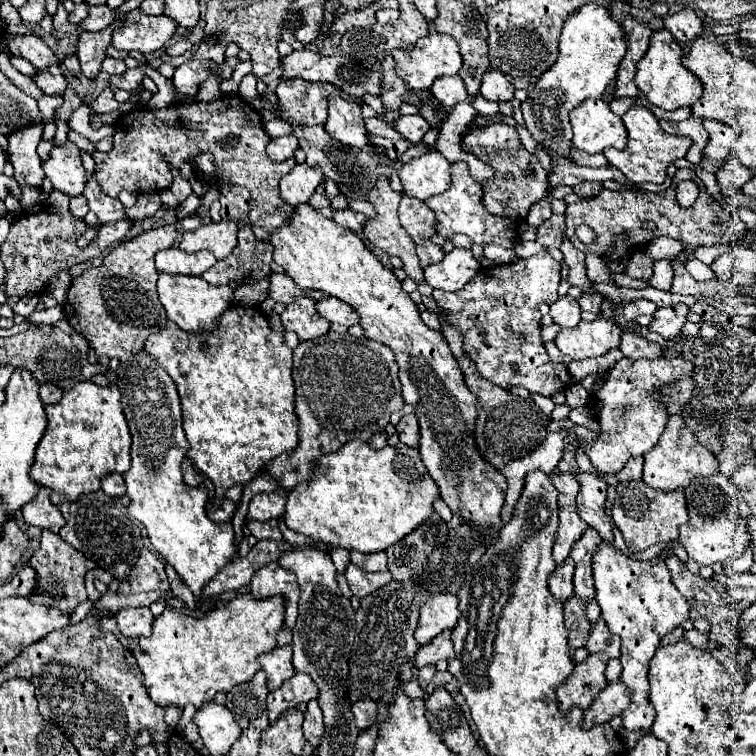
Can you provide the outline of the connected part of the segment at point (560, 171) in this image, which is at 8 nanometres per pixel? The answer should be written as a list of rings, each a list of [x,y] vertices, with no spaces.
[[[553,158],[553,169],[549,174],[549,191],[561,186],[573,186],[584,181],[605,182],[605,180],[617,180],[619,184],[625,184],[627,178],[613,166],[609,168],[581,168],[577,164],[569,164],[569,160]]]

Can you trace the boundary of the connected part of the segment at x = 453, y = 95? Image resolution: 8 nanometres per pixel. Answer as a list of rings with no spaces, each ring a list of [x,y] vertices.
[[[441,76],[433,82],[433,86],[429,88],[433,92],[433,96],[437,96],[437,100],[441,100],[441,104],[445,104],[445,108],[453,108],[455,104],[467,100],[467,92],[465,92],[465,84],[459,76]]]

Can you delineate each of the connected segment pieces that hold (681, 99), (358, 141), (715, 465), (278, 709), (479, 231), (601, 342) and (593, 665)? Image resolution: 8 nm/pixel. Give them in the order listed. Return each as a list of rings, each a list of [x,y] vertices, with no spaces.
[[[663,28],[653,32],[649,48],[645,56],[637,64],[635,84],[643,92],[643,96],[663,108],[663,110],[677,110],[681,106],[693,106],[701,98],[701,80],[687,72],[685,64],[681,64],[681,56],[685,56],[685,50],[675,42],[675,38]]]
[[[329,96],[329,118],[325,130],[329,136],[349,148],[361,150],[367,146],[367,130],[363,124],[361,108],[353,102],[341,100],[339,96]]]
[[[681,414],[669,416],[669,422],[657,446],[645,454],[643,482],[655,490],[669,492],[675,488],[687,488],[693,478],[705,478],[705,476],[711,476],[713,472],[719,472],[719,460],[715,458],[715,454],[709,448],[705,448],[697,440],[697,436],[693,436],[693,430],[685,424]]]
[[[297,672],[289,682],[285,682],[279,690],[269,692],[267,706],[269,706],[269,724],[275,724],[281,714],[289,708],[295,708],[301,702],[309,702],[317,698],[317,686],[309,674]]]
[[[455,162],[451,164],[451,188],[443,194],[431,196],[427,200],[427,206],[435,212],[437,218],[437,234],[443,238],[449,238],[453,234],[467,234],[475,244],[487,246],[487,244],[499,244],[503,248],[513,248],[517,244],[517,224],[491,216],[483,206],[481,206],[481,184],[469,174],[469,168],[465,162]]]
[[[605,318],[595,322],[581,322],[577,328],[561,328],[555,344],[571,360],[585,360],[603,356],[611,348],[619,346],[621,328]]]
[[[591,654],[583,664],[577,664],[573,674],[557,688],[557,702],[561,712],[569,712],[573,706],[579,706],[587,710],[597,692],[605,688],[607,678],[605,678],[605,668],[607,668],[607,656],[601,654]]]

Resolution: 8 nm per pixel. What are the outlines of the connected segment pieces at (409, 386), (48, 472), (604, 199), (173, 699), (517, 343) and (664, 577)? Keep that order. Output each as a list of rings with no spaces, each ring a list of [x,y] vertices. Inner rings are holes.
[[[301,204],[289,224],[281,226],[271,234],[271,244],[275,246],[273,260],[285,268],[285,272],[301,286],[309,290],[321,290],[327,294],[337,296],[339,300],[347,302],[357,314],[359,314],[359,326],[365,332],[365,338],[377,340],[385,346],[389,346],[395,354],[395,360],[399,364],[399,382],[403,388],[403,400],[405,404],[415,406],[415,416],[419,420],[421,428],[421,440],[419,440],[419,454],[421,460],[429,472],[429,476],[437,482],[441,490],[443,502],[451,508],[453,514],[457,514],[465,524],[473,524],[481,536],[485,536],[485,548],[493,546],[497,542],[497,532],[501,532],[501,508],[505,504],[505,476],[489,464],[473,438],[473,428],[477,422],[477,398],[473,392],[469,392],[463,372],[455,360],[455,356],[449,350],[447,340],[441,336],[441,332],[431,330],[423,324],[419,318],[417,304],[409,298],[407,292],[403,292],[401,282],[397,276],[385,268],[361,242],[357,234],[351,230],[335,224],[333,220],[325,218],[321,212],[313,210],[309,204]]]
[[[81,382],[69,392],[63,394],[63,400],[57,404],[47,404],[47,430],[37,444],[35,452],[35,462],[31,466],[31,476],[39,486],[51,488],[51,502],[53,504],[63,504],[67,500],[77,500],[81,494],[89,494],[99,490],[99,482],[103,476],[111,472],[125,474],[131,464],[131,436],[129,436],[129,426],[125,424],[125,416],[121,412],[121,392],[119,386],[109,384],[109,386],[97,386],[93,382]]]
[[[681,168],[675,172],[671,186],[663,192],[663,194],[653,194],[653,192],[641,192],[641,190],[621,190],[621,192],[613,192],[613,190],[601,190],[597,196],[581,200],[577,204],[569,204],[567,212],[567,232],[565,236],[575,244],[575,248],[579,248],[585,254],[597,254],[597,256],[609,256],[615,248],[615,240],[619,238],[619,234],[625,236],[625,250],[627,252],[635,252],[639,246],[649,244],[651,240],[659,238],[659,236],[669,236],[677,242],[683,244],[683,252],[687,256],[693,256],[693,252],[697,248],[703,246],[713,246],[713,244],[729,244],[729,242],[741,242],[747,236],[747,226],[743,220],[739,220],[735,214],[731,214],[723,204],[719,204],[717,200],[713,200],[707,190],[703,180],[687,168]],[[681,180],[693,180],[699,184],[701,192],[699,198],[695,200],[695,204],[691,208],[681,208],[677,198],[675,198],[675,188]],[[645,222],[653,222],[655,228],[647,230]],[[579,224],[587,224],[595,230],[597,238],[593,244],[585,246],[579,242],[579,238],[575,236],[575,228]]]
[[[251,594],[219,604],[203,618],[165,608],[153,622],[153,634],[139,638],[139,646],[133,650],[149,698],[161,708],[177,706],[183,710],[187,704],[201,708],[219,690],[229,692],[235,684],[249,682],[261,668],[257,656],[275,648],[275,636],[283,626],[283,612],[279,596],[255,600]]]
[[[541,252],[527,260],[517,260],[513,264],[497,264],[481,268],[481,272],[477,272],[477,276],[469,284],[465,284],[463,290],[459,292],[435,290],[433,298],[441,310],[443,320],[447,324],[453,324],[463,334],[463,352],[475,362],[479,374],[485,380],[491,380],[501,388],[523,386],[533,394],[551,396],[573,384],[567,366],[551,362],[541,340],[541,312],[537,306],[541,302],[553,304],[559,298],[557,296],[559,280],[561,280],[559,264],[551,258],[549,252]]]
[[[601,540],[597,546],[597,552],[593,554],[593,580],[595,580],[595,592],[597,592],[597,604],[601,606],[601,616],[607,622],[607,628],[621,638],[621,682],[631,692],[631,704],[623,712],[623,726],[627,730],[649,730],[655,720],[655,708],[649,704],[649,660],[653,658],[653,652],[661,646],[661,638],[671,634],[677,626],[681,626],[689,618],[689,604],[683,598],[683,594],[673,586],[669,568],[665,560],[673,554],[671,548],[665,548],[659,556],[651,560],[635,560],[629,558],[625,552],[621,552],[613,542]]]

